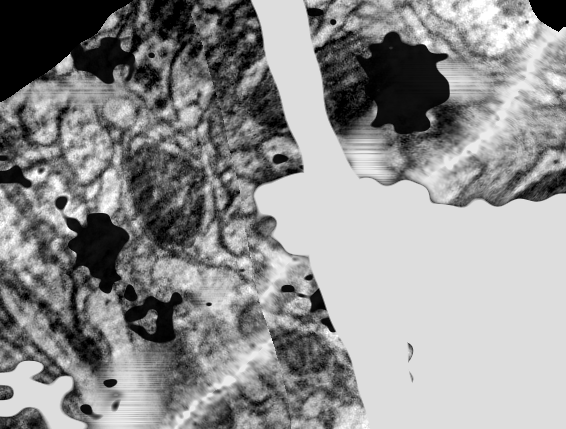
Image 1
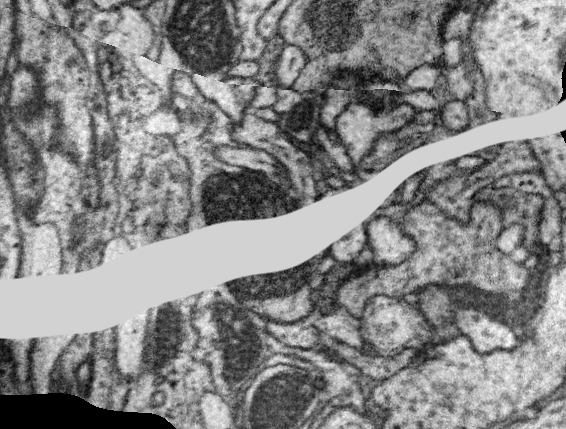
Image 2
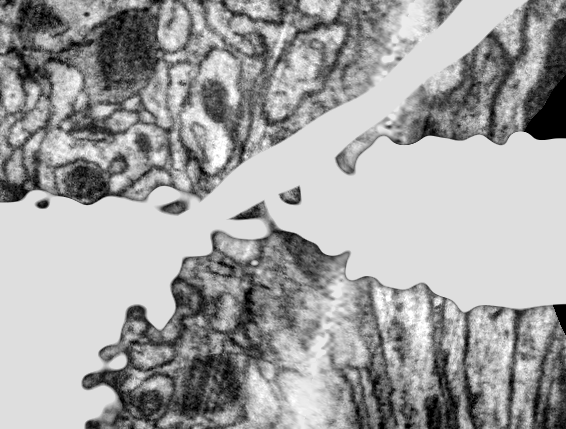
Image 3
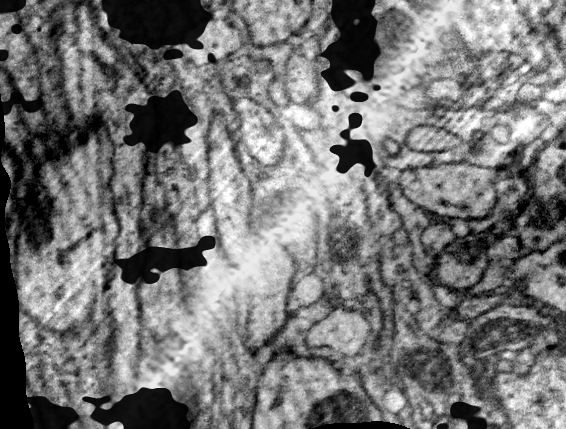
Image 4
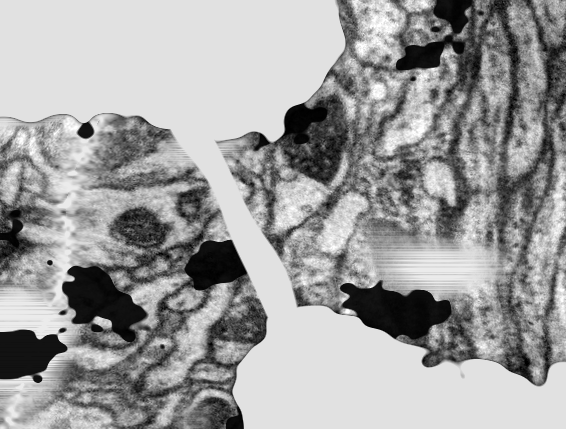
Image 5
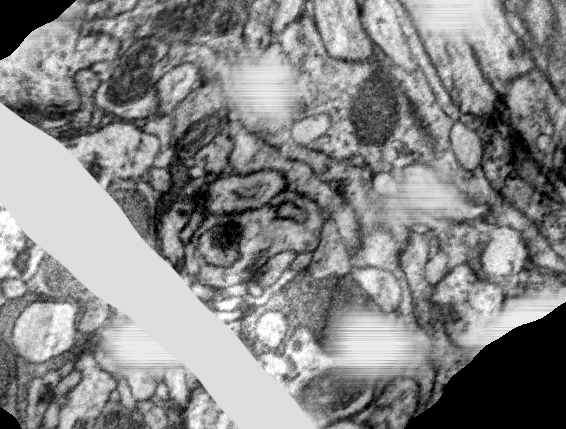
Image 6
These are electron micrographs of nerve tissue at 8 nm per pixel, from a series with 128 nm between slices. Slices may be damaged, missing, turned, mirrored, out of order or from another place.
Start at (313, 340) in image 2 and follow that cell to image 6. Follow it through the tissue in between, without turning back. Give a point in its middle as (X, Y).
(174, 85)

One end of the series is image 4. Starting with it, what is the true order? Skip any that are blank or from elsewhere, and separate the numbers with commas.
4, 6, 3, 5, 1, 2

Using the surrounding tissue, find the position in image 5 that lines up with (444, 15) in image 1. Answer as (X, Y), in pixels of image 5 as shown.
(3, 141)

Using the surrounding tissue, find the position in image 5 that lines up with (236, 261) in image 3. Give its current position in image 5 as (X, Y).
(314, 276)

